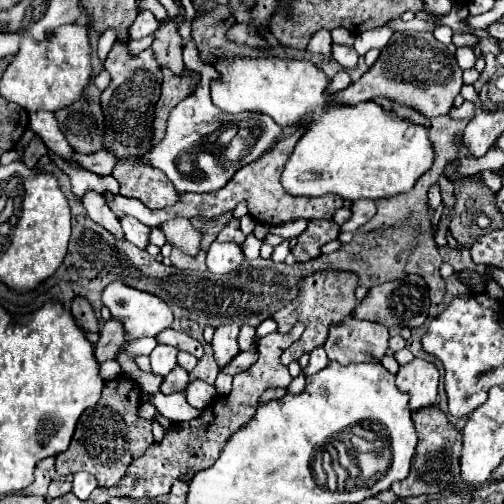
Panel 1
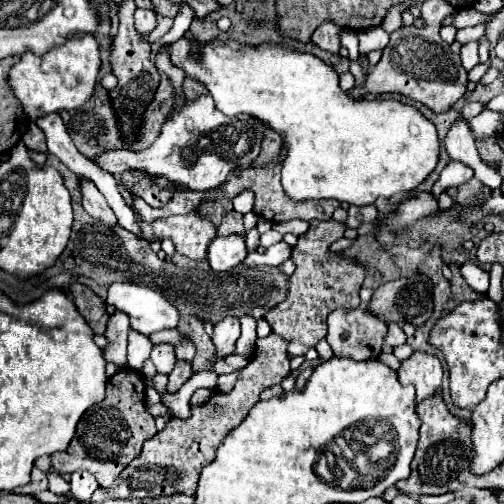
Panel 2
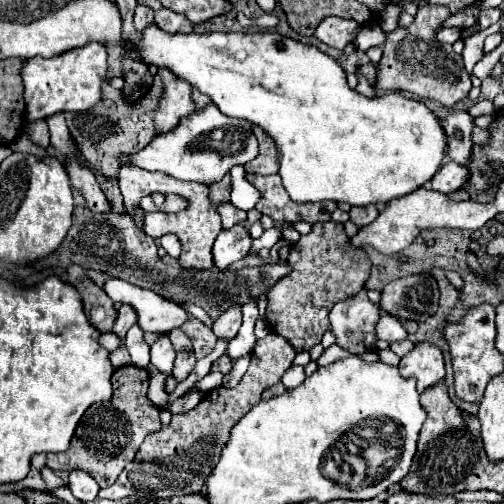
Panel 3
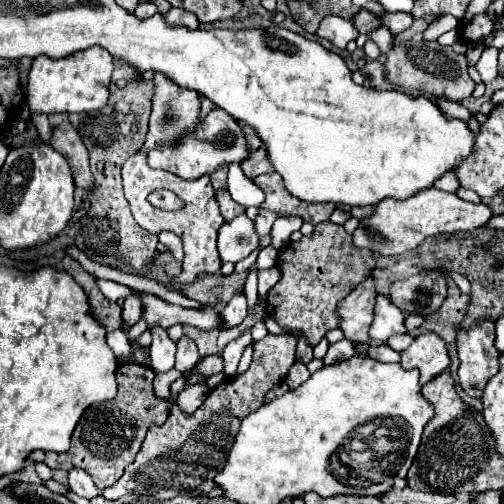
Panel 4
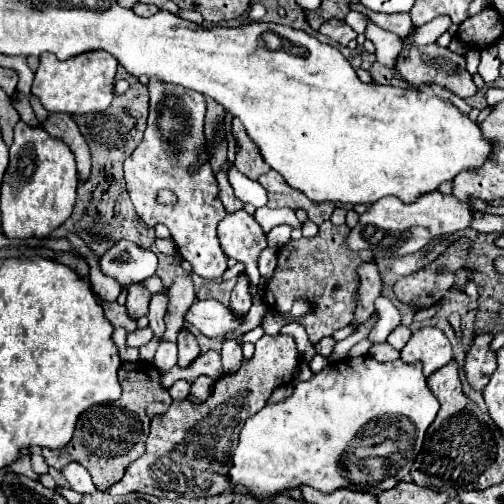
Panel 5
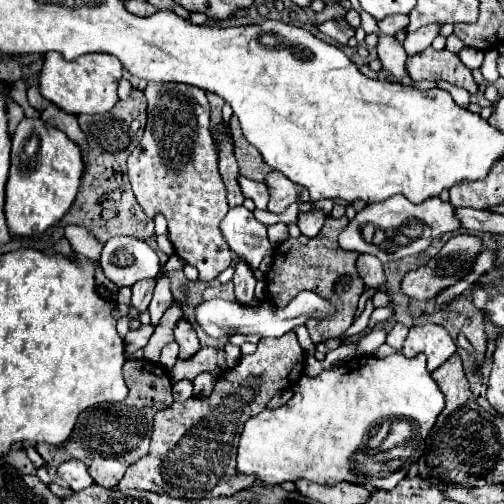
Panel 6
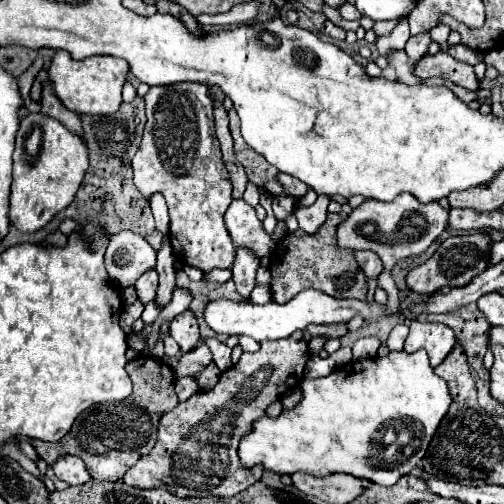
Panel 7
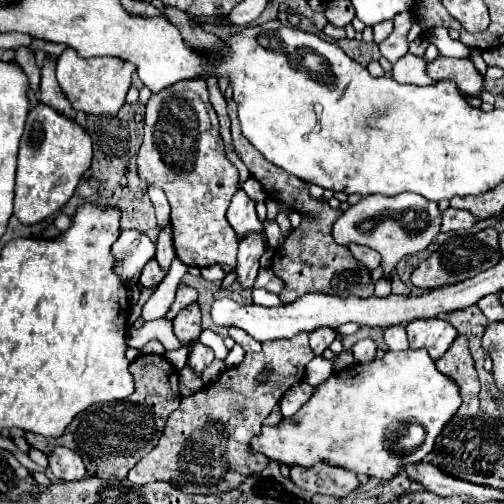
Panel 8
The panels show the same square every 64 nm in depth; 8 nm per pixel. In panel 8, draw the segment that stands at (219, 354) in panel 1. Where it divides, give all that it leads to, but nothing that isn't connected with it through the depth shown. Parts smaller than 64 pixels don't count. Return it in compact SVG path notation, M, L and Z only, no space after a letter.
M250 234L248 238L240 240L240 248L238 248L238 264L234 268L236 272L236 280L240 282L240 286L252 288L258 268L260 268L260 256L264 254L264 240L260 240L260 234Z

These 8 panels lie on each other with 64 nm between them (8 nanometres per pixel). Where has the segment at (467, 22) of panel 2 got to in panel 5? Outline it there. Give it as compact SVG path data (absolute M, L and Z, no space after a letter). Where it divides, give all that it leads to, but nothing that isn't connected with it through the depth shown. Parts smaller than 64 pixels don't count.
M438 16L432 22L428 22L428 24L424 24L424 26L420 26L416 30L414 42L420 44L420 46L430 44L430 42L436 42L438 36L442 36L450 26L452 26L452 20L448 16Z

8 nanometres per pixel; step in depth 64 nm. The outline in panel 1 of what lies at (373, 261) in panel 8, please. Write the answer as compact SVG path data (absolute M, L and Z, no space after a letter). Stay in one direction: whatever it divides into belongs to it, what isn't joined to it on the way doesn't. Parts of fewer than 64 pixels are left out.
M348 316L348 320L330 328L324 350L328 360L344 366L358 362L382 362L388 350L388 338L390 334L386 326Z

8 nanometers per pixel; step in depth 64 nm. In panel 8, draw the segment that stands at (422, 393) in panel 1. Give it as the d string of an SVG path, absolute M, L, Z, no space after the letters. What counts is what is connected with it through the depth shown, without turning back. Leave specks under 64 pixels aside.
M428 318L428 320L412 320L408 324L408 342L410 350L426 348L432 360L444 356L444 352L452 346L456 338L456 328L444 320Z

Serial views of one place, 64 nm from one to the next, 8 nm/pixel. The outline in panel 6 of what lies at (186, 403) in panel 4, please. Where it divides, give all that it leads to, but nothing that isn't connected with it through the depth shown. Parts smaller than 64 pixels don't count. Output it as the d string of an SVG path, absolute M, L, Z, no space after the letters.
M208 372L198 374L194 378L194 396L202 396L202 394L210 396L210 392L214 388L214 382L216 382L216 378L212 374L208 374Z

